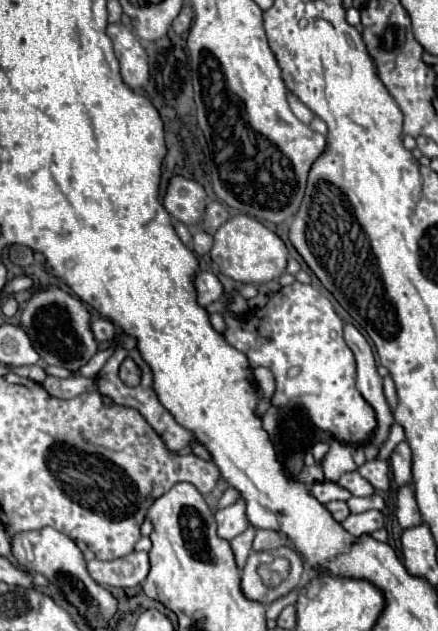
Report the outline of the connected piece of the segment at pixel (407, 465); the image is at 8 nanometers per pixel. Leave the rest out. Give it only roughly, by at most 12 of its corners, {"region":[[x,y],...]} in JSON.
{"region":[[400,442],[392,456],[398,486],[412,484],[412,452]]}

